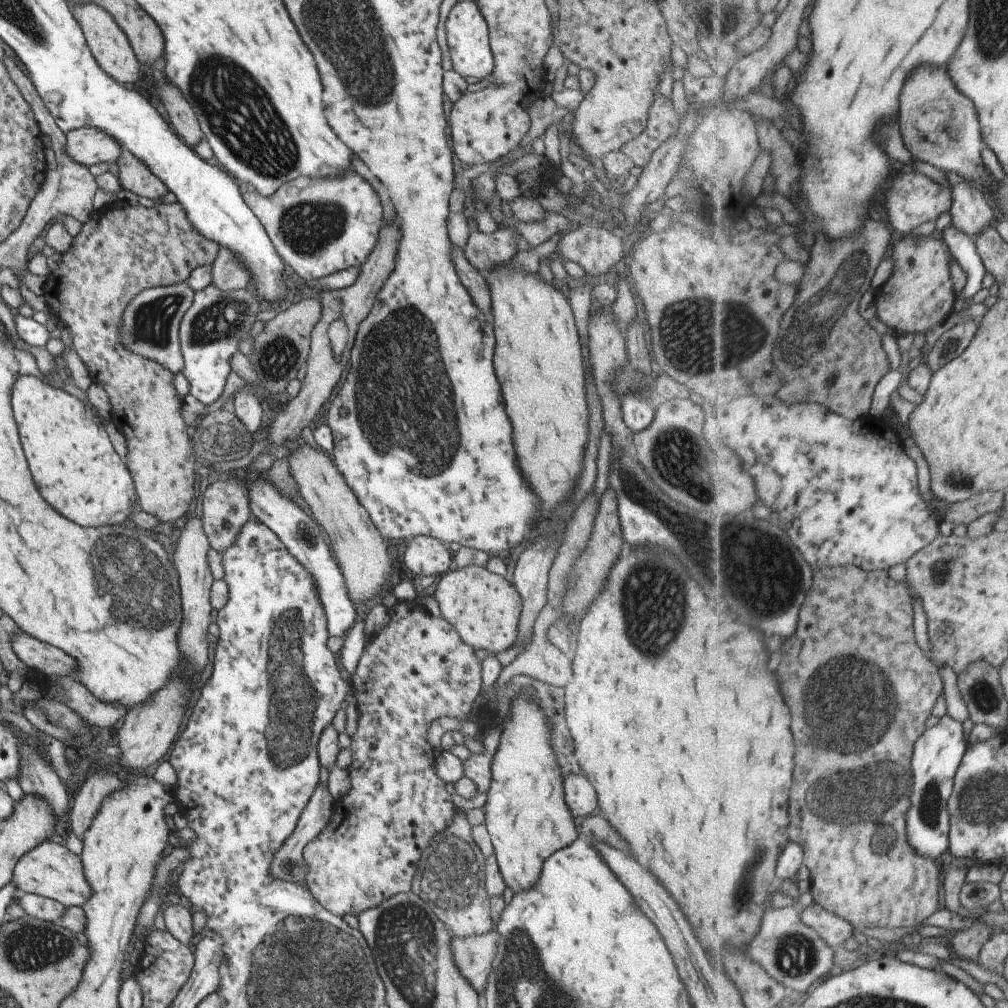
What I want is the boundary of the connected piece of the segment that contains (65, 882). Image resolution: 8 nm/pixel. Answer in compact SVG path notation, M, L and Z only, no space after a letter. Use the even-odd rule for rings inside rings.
M44 840L42 844L32 848L28 854L20 856L12 872L12 882L22 892L50 898L60 902L64 907L82 907L82 904L86 904L86 900L92 896L90 884L86 882L86 876L84 876L80 855L72 854L66 846L52 841Z

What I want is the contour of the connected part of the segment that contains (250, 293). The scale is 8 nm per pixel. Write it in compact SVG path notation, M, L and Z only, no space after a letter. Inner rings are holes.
M214 284L195 292L194 300L184 314L179 327L179 342L184 370L190 383L190 394L204 405L216 402L222 395L231 373L230 360L238 354L238 344L250 336L258 314L266 309L250 286L230 292L220 292Z

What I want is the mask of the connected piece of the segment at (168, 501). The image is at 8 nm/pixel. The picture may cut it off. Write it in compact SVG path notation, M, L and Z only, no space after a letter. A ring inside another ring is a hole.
M123 201L118 202L114 206L108 206L102 214L90 216L90 220L86 220L81 232L73 237L74 239L70 250L65 254L62 254L58 270L56 270L54 274L50 274L44 278L46 281L46 284L44 284L44 296L46 297L50 312L57 318L59 324L70 330L70 334L72 334L72 338L74 339L74 349L78 356L80 356L82 362L84 362L84 365L88 368L91 379L95 383L101 384L110 398L110 403L113 408L111 412L112 421L120 428L121 433L126 438L128 453L124 461L127 464L130 476L133 477L135 483L137 502L139 503L138 510L152 514L152 516L162 522L162 528L165 528L167 531L173 531L173 523L176 522L178 518L184 516L189 509L193 509L194 474L198 467L198 458L194 453L190 436L188 436L189 428L185 424L184 418L182 418L183 398L178 395L178 392L174 388L174 373L150 358L144 358L144 356L140 356L140 354L130 352L128 348L124 348L124 346L120 344L120 324L122 324L122 314L124 314L126 306L132 302L132 298L134 298L136 294L142 292L142 290L147 290L148 288L176 285L186 281L196 268L214 263L221 248L218 248L218 244L206 240L206 238L200 236L200 234L196 232L196 228L186 220L186 212L182 210L180 204L157 203L154 204L153 207L154 208L146 208L146 206L141 205L132 206L126 201Z

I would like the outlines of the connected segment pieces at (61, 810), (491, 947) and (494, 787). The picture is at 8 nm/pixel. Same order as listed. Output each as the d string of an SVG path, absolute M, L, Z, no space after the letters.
M18 738L18 742L20 742L20 774L18 774L18 783L25 794L34 794L38 798L44 798L50 804L52 816L58 822L65 813L70 811L72 805L71 794L52 766L42 758L42 754L40 754L38 748L22 742L20 738Z
M494 896L490 900L490 918L492 918L490 932L466 940L460 938L452 940L456 964L478 992L482 992L482 988L488 984L488 974L492 970L492 962L498 952L498 938L500 938L498 918L503 914L505 907L503 896Z
M520 694L514 702L512 702L512 708L510 708L510 716L508 720L504 722L504 730L500 734L500 742L496 754L494 754L494 760L492 760L492 780L487 792L488 798L486 798L486 804L483 807L486 812L486 823L487 832L490 834L490 840L492 842L494 858L498 864L500 874L502 874L502 880L506 887L509 886L514 891L514 896L518 892L526 892L530 888L534 888L534 884L538 884L538 878L542 874L542 866L545 861L554 855L554 852L566 848L568 844L572 844L574 840L580 839L576 822L574 822L574 816L570 812L570 808L566 808L566 802L564 802L564 790L562 790L562 774L560 774L560 766L558 766L558 758L554 756L552 752L552 746L550 746L550 738L552 738L552 730L548 728L546 724L546 714L544 710L534 702L534 698L530 698L528 694Z

